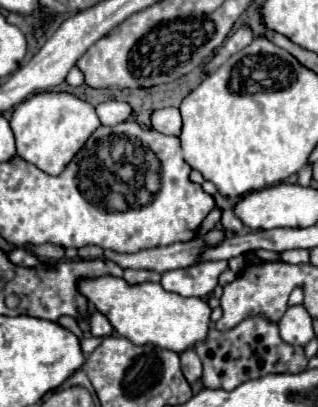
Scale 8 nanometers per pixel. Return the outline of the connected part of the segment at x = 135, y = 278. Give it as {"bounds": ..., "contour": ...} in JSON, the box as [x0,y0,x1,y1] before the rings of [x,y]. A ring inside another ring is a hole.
{"bounds":[122,270,160,284],"contour":[[[124,270],[122,278],[128,284],[142,284],[142,282],[160,282],[158,272],[144,272],[144,270]]]}

